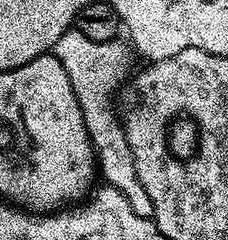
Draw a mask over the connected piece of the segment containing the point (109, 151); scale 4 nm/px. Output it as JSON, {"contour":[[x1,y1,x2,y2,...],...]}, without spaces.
{"contour":[[74,26,59,38,52,55,59,58,63,70,67,70,67,78,75,90,75,98,83,110,83,120,93,142,93,151,97,154,99,176,108,187,119,190,123,198,127,198,131,210,143,218,153,218,151,198,147,198,147,190,139,183,139,174,135,174,135,158,131,155,131,146,125,137,122,121,117,120,117,108,113,105,113,95,117,92,125,74,129,56,121,42,100,44,91,42,87,34,83,34]]}

